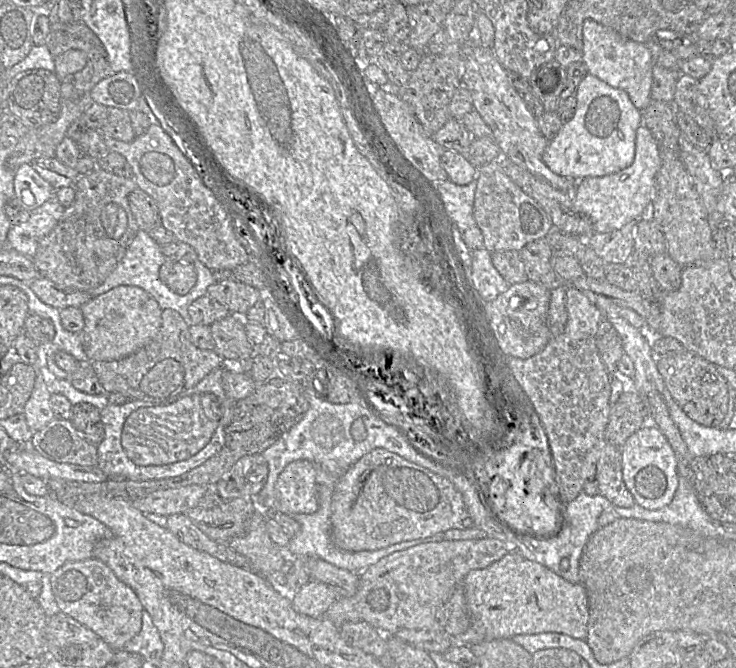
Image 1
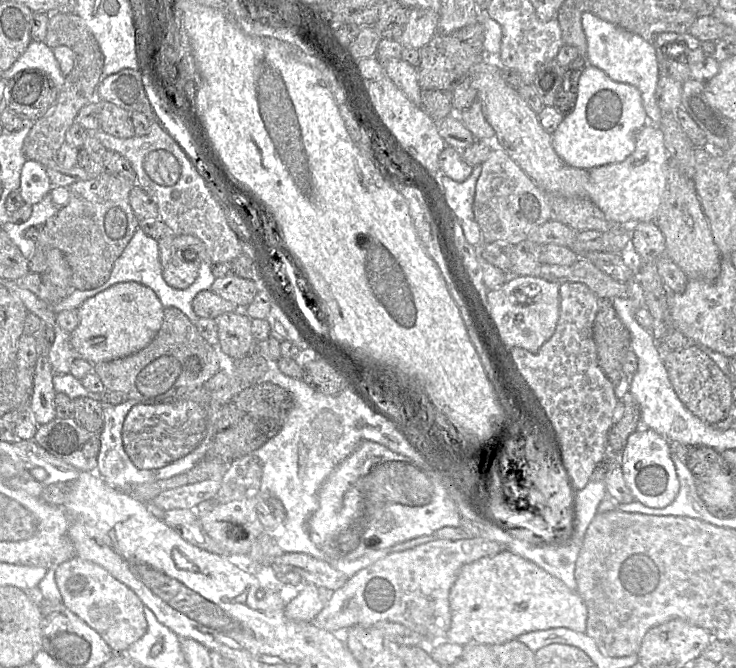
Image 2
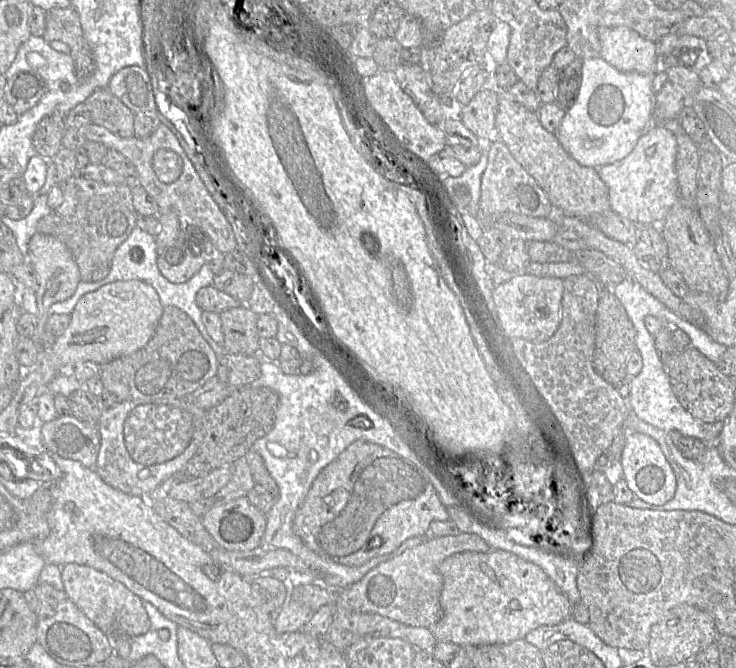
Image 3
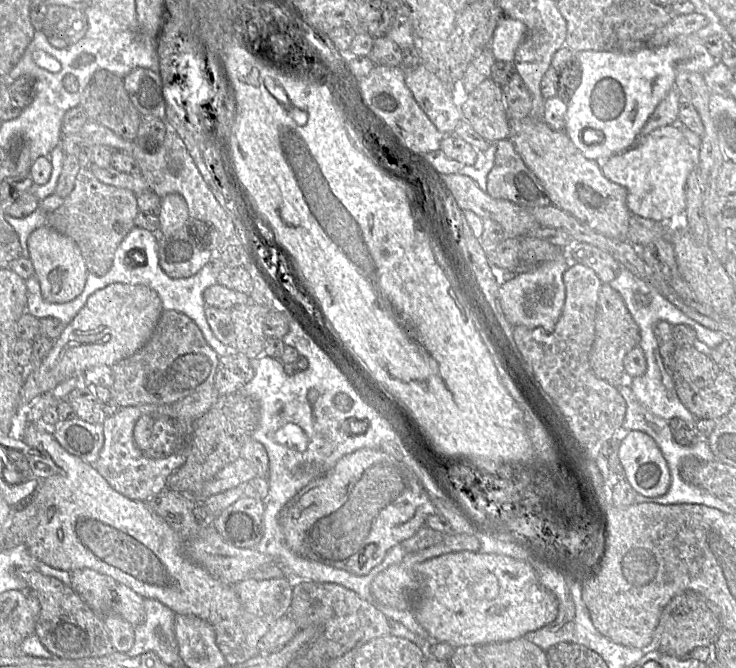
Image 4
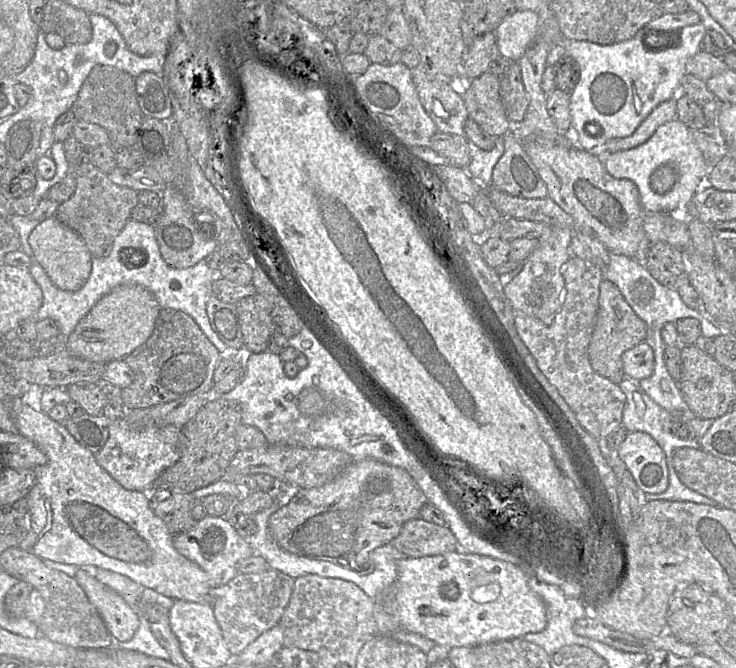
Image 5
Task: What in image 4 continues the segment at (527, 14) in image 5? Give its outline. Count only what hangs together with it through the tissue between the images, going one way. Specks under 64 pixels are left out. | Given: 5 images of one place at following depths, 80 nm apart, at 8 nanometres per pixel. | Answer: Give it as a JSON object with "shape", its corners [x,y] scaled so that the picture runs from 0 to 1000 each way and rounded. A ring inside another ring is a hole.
{"shape":[[[692,25],[681,27],[664,67],[674,91],[696,94],[715,48],[716,42],[711,33]]]}

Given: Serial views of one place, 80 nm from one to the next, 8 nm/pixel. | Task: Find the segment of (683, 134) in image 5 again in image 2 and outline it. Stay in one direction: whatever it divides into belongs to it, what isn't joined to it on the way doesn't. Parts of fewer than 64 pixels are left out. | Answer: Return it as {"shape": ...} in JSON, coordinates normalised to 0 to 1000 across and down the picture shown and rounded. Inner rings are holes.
{"shape":[[[882,184],[867,198],[863,225],[848,241],[800,256],[798,296],[837,337],[889,331],[905,281],[909,243],[899,196]]]}

